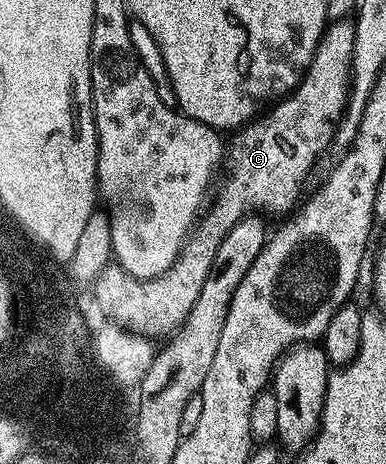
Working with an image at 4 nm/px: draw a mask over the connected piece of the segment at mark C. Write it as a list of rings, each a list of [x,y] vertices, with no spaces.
[[[336,20],[331,23],[325,29],[324,34],[320,37],[320,43],[318,48],[314,52],[314,56],[310,60],[308,65],[308,70],[304,74],[303,78],[300,79],[300,82],[296,86],[296,89],[292,91],[291,94],[279,99],[271,107],[272,110],[267,114],[267,112],[261,113],[259,116],[252,119],[244,126],[240,127],[239,130],[235,131],[231,135],[232,143],[229,141],[226,146],[226,167],[228,166],[228,175],[223,178],[219,183],[220,186],[220,195],[215,198],[214,201],[207,207],[206,213],[196,222],[194,229],[191,231],[190,237],[187,242],[184,243],[184,247],[180,250],[180,255],[176,257],[176,262],[169,268],[166,273],[157,278],[135,278],[130,276],[124,271],[121,266],[115,264],[109,264],[105,267],[104,271],[100,274],[99,278],[96,279],[94,283],[94,289],[96,289],[96,302],[109,314],[111,321],[113,323],[119,324],[125,328],[131,328],[145,336],[157,336],[156,334],[168,334],[171,335],[173,332],[179,331],[180,327],[183,326],[184,321],[188,319],[188,313],[190,308],[194,308],[194,300],[198,300],[198,292],[202,292],[202,284],[206,284],[206,276],[210,272],[212,267],[212,261],[214,260],[214,252],[218,252],[218,244],[222,244],[222,240],[226,236],[226,232],[230,232],[230,228],[234,228],[234,224],[238,224],[238,220],[243,218],[246,214],[251,214],[253,212],[259,212],[261,215],[269,216],[268,214],[284,214],[287,215],[289,211],[293,209],[292,205],[300,198],[300,189],[304,186],[304,181],[308,178],[308,173],[316,166],[316,161],[320,158],[320,153],[329,145],[333,145],[336,129],[338,124],[342,120],[344,115],[344,109],[348,107],[348,87],[352,84],[352,57],[354,56],[354,34],[356,32],[356,23],[352,20]]]

